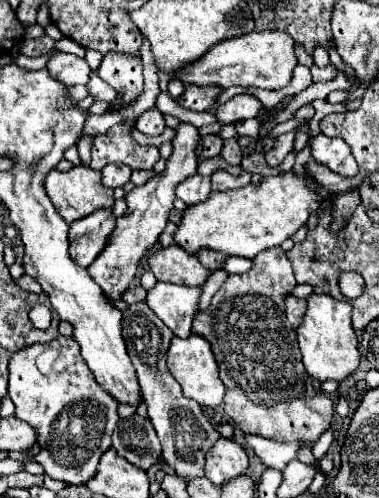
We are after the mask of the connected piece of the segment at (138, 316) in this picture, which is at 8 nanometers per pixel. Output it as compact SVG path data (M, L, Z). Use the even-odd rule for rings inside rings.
M145 302L131 304L121 320L123 326L123 340L127 344L129 358L137 372L137 382L147 404L147 414L157 430L157 436L163 446L163 460L173 472L191 482L195 478L205 476L205 452L219 440L219 432L209 424L209 418L203 414L201 406L195 400L183 396L179 382L167 370L167 350L173 338L171 330L145 306Z

